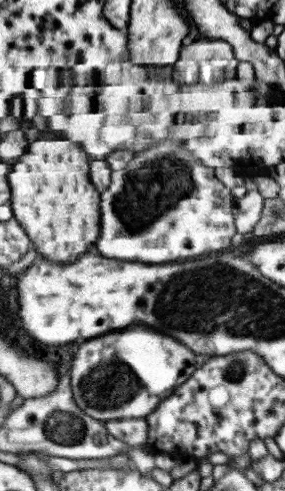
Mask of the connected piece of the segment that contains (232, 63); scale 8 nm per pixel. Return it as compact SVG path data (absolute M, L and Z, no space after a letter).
M196 38L188 45L182 45L179 49L178 59L172 64L172 81L176 85L192 85L200 81L200 67L206 67L206 63L212 67L212 81L214 83L235 77L235 69L239 61L233 56L232 46L222 40L210 40Z

